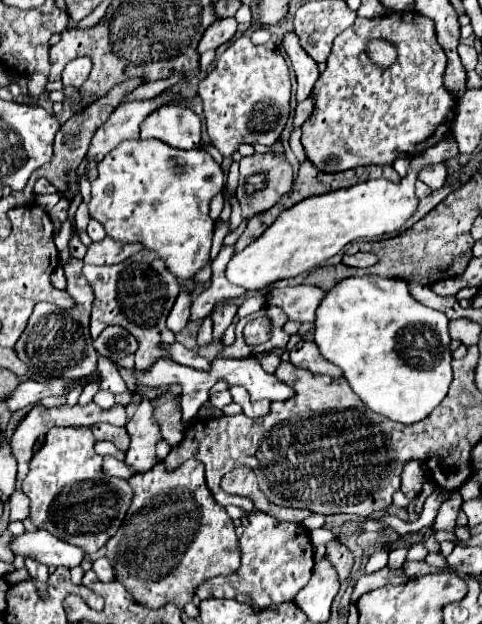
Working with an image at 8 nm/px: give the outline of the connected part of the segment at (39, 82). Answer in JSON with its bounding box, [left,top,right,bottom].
[28,74,46,98]

